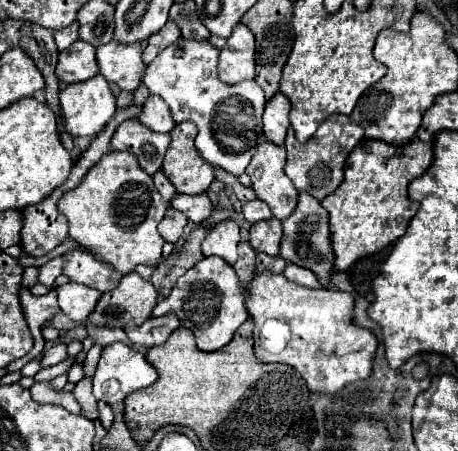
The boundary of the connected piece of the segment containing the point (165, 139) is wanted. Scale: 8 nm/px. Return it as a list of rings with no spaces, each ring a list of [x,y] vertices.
[[[135,118],[121,122],[111,138],[113,150],[127,150],[135,154],[141,168],[151,176],[157,170],[161,170],[167,146],[169,146],[169,134],[153,132]]]

